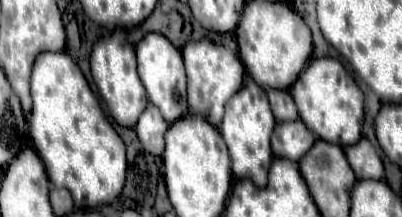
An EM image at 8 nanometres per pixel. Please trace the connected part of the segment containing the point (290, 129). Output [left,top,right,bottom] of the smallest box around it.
[272,118,316,162]

